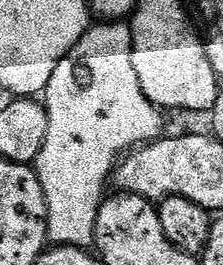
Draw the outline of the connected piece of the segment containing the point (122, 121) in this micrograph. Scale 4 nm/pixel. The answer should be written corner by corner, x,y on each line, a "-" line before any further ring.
118,20
91,25
80,44
76,44
72,52
60,60
60,64
56,64
56,72
52,72
52,80
48,80
44,105
50,127
33,167
38,173
40,188
44,188
46,237
53,245
93,247
96,216
108,194
108,190
105,190
106,182
108,186
120,156
163,137
163,111
153,106
148,96
144,96
136,68
132,64
133,51
129,25

